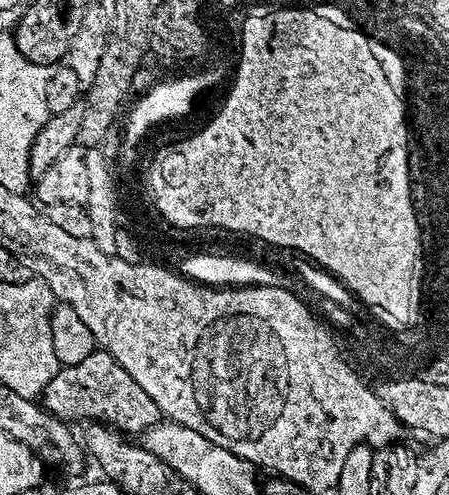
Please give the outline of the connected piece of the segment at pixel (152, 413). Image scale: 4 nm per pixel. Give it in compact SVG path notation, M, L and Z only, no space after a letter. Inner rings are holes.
M94 350L83 362L58 367L55 378L47 382L39 397L45 411L66 422L96 422L107 424L118 432L144 434L162 419L159 406L143 391L143 386L115 362L107 351ZM137 432L137 433L133 433Z

